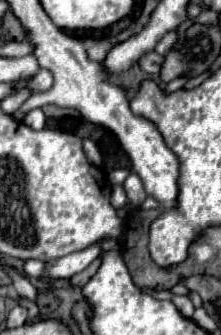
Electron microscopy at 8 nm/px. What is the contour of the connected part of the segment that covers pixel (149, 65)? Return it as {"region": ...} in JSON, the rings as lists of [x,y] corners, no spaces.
{"region":[[[149,52],[147,56],[143,56],[143,58],[139,60],[139,66],[141,66],[141,70],[143,70],[143,72],[157,76],[157,74],[161,72],[163,60],[165,60],[165,58],[163,58],[161,54],[157,54],[157,52]]]}

